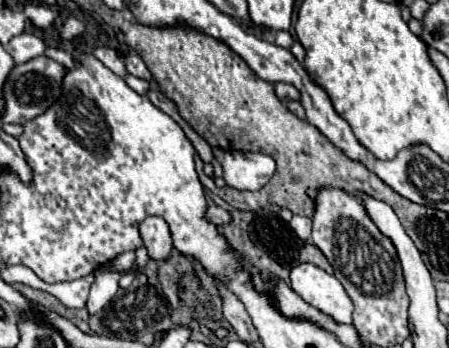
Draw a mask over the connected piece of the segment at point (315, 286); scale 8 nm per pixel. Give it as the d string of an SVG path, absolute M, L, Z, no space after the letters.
M303 262L291 268L291 288L311 306L329 314L337 322L351 324L353 302L341 282L315 264Z

